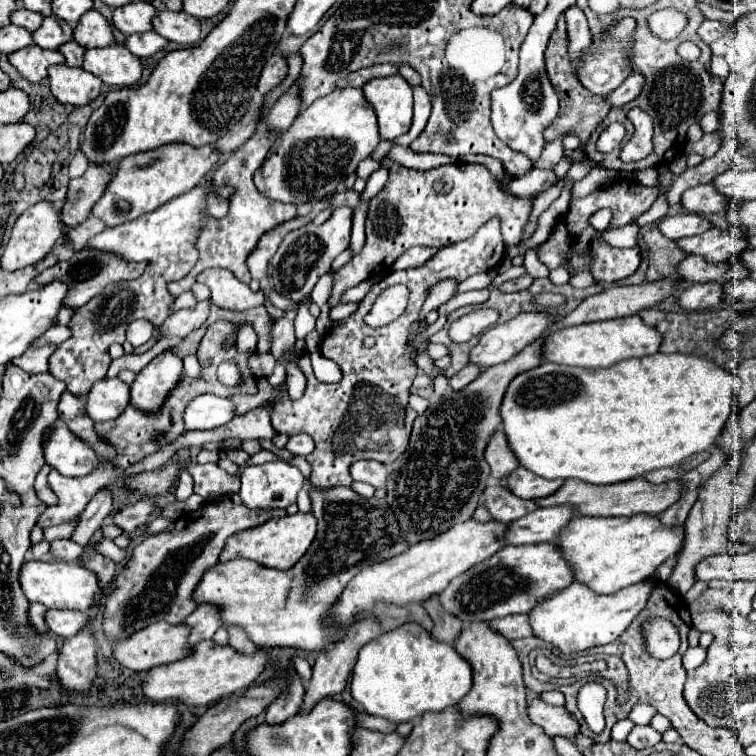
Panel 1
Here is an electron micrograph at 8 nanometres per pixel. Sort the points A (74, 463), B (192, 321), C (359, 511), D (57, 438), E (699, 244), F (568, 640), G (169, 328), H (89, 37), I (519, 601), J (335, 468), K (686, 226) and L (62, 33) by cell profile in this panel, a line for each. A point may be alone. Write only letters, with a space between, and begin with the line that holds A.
A D
B G
C
E
F
H
I
J
K
L

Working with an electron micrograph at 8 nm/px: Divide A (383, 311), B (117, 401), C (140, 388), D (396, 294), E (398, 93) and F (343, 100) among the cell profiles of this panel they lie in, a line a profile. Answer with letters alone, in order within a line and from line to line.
A D
B
C
E
F

